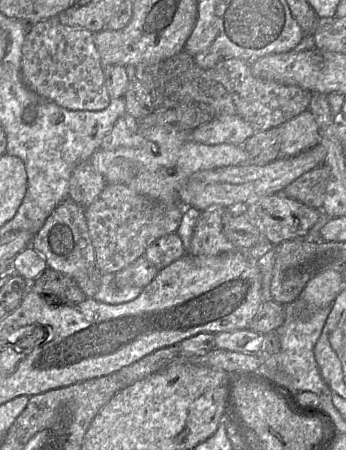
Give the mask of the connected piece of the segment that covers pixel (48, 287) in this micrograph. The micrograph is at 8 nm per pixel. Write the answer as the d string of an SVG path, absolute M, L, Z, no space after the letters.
M50 268L44 270L32 281L32 290L39 293L51 307L57 306L57 302L53 298L65 305L77 305L87 299L87 296L71 277Z

